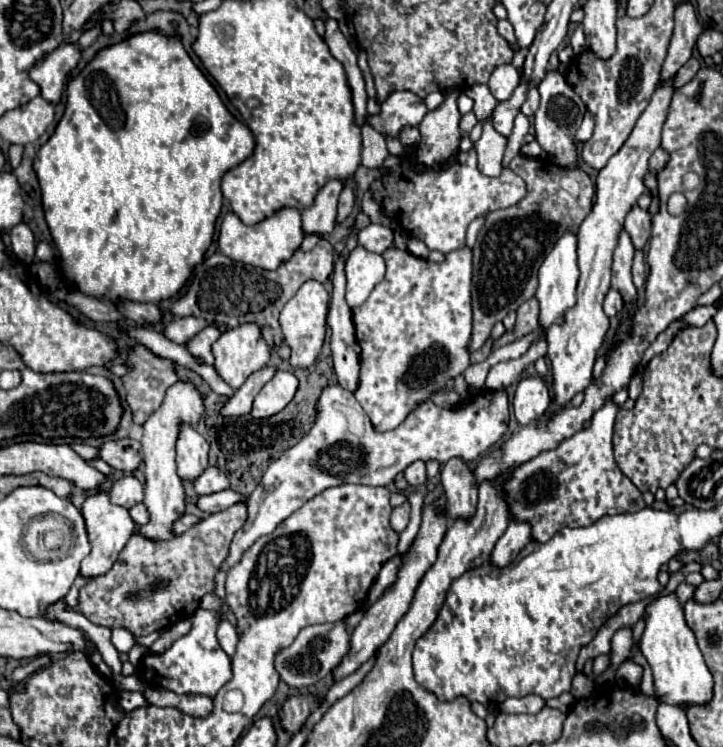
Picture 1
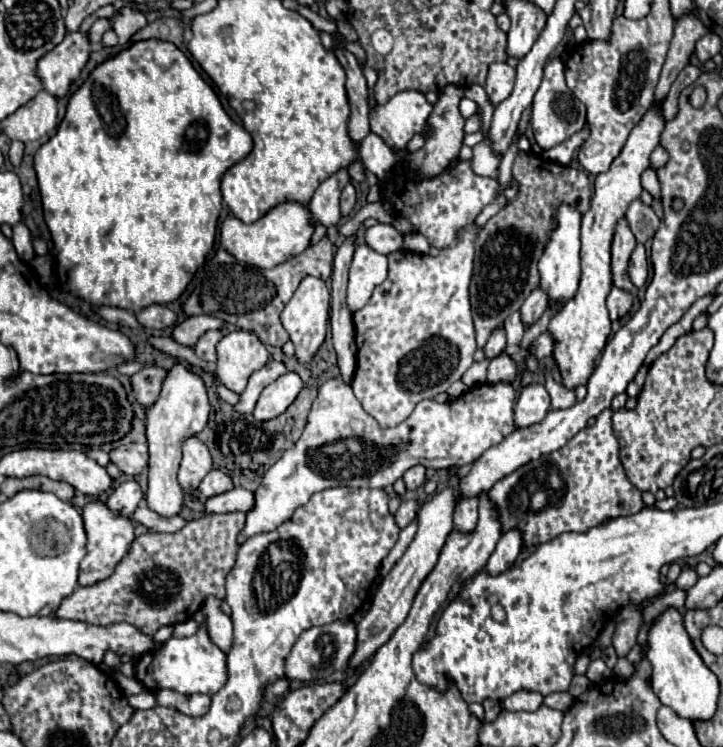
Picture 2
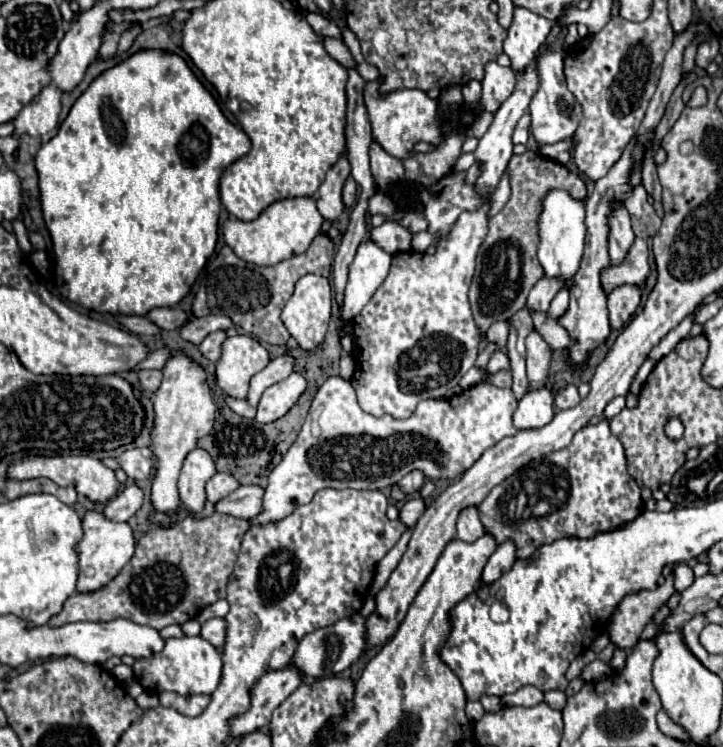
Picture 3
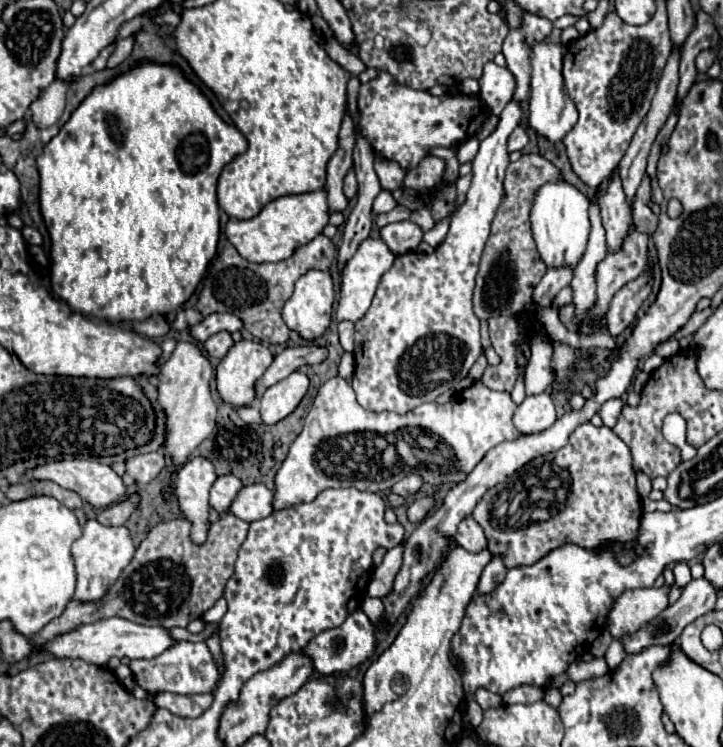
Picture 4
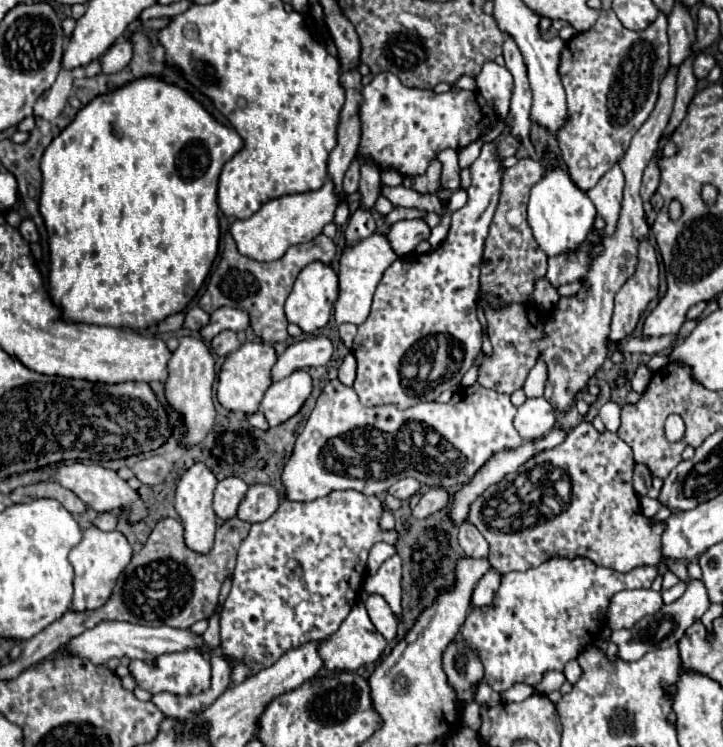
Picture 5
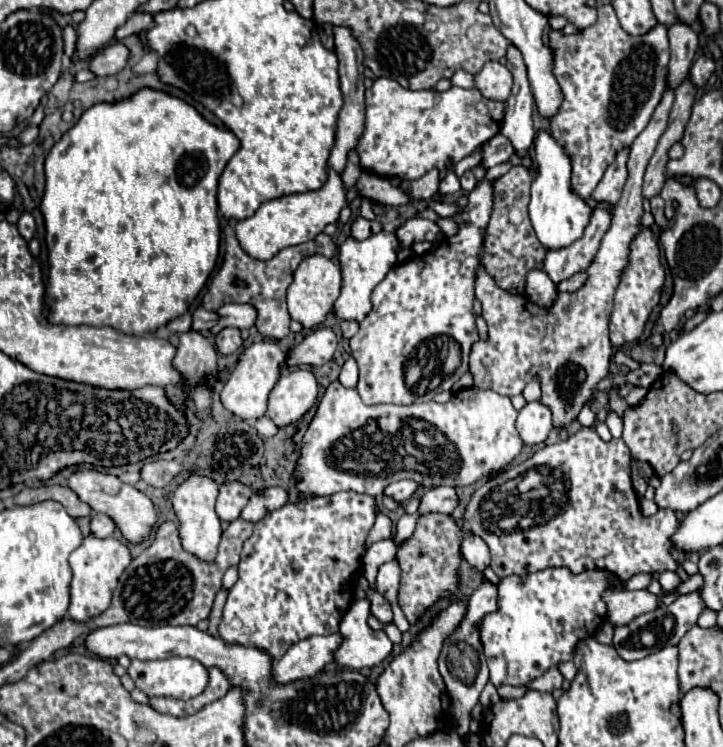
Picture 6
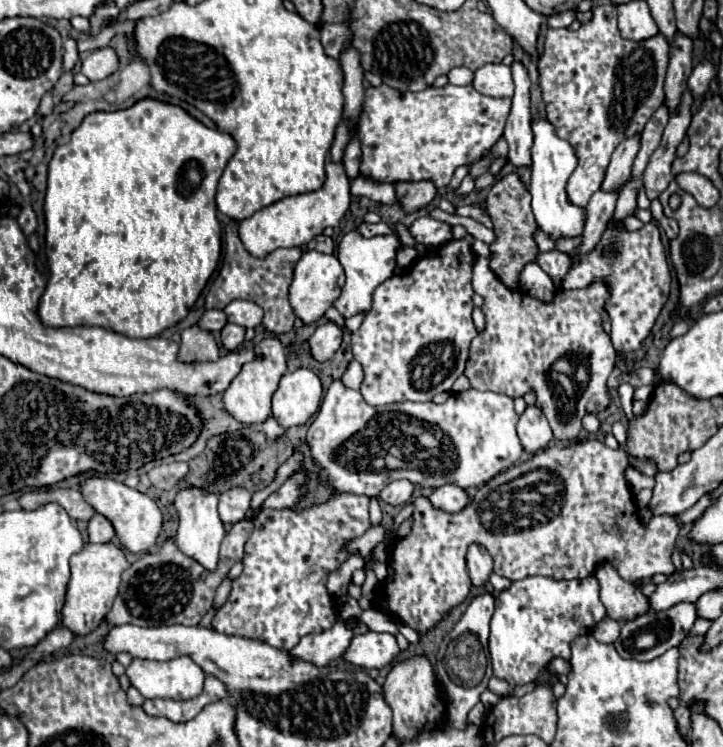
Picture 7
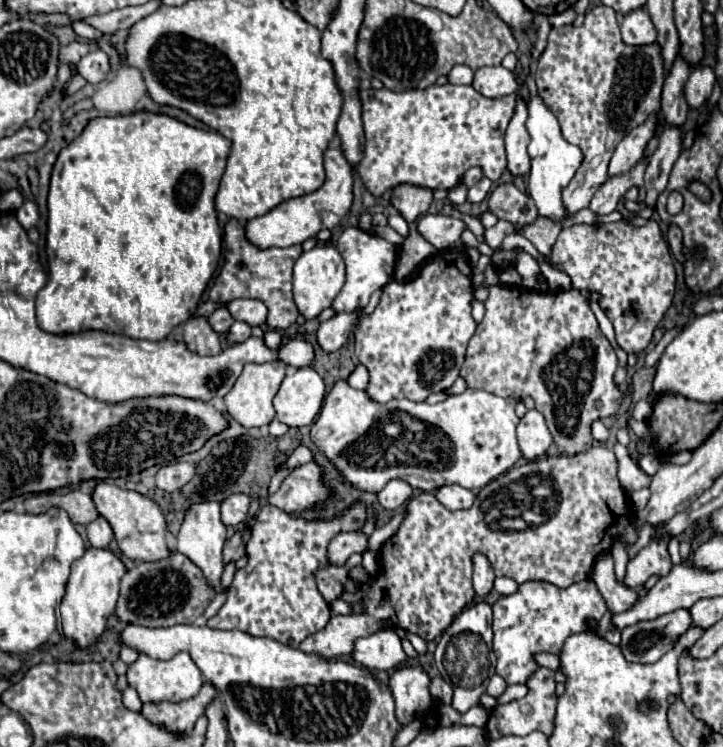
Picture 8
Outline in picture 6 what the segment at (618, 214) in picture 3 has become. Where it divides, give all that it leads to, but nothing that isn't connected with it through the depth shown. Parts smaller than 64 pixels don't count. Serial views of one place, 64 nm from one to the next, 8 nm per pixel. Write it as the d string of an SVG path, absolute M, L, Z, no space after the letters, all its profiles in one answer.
M624 148L616 156L616 160L604 172L596 190L592 192L590 198L598 204L598 208L604 208L608 212L614 210L614 206L622 194L622 186L626 182L626 158L628 158L628 148Z

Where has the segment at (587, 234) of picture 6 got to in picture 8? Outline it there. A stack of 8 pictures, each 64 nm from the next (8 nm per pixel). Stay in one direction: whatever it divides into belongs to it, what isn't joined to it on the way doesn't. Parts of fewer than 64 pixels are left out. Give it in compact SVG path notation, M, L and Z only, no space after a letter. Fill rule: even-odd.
M638 162L628 174L622 174L622 176L614 176L610 180L606 180L594 194L592 202L590 202L590 210L594 214L610 214L616 210L620 198L632 188L632 186L644 186L644 168L646 164L644 162ZM508 234L506 238L504 238L504 242L502 242L502 248L504 250L512 250L512 248L522 248L522 250L526 250L528 254L532 254L538 262L542 262L542 260L548 260L550 262L550 258L546 258L544 254L540 254L522 234Z

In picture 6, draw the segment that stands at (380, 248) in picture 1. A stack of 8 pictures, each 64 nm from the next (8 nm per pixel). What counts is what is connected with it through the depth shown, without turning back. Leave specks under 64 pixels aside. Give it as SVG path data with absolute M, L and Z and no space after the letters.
M410 218L396 230L400 248L410 248L414 242L424 242L424 240L434 242L438 236L442 236L442 230L436 226L436 222L422 218Z

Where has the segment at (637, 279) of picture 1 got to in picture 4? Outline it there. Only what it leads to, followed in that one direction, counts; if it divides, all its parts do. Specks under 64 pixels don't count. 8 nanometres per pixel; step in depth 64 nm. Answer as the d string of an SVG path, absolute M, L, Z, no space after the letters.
M634 228L630 230L630 238L626 238L626 246L618 254L610 254L598 264L596 284L598 284L598 300L590 310L590 318L606 316L610 298L628 282L636 280L648 268L648 236L638 234Z

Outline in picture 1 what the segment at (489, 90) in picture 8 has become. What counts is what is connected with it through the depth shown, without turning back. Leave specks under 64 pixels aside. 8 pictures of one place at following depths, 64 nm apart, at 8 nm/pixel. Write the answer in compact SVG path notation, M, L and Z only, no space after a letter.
M506 64L506 66L498 66L492 72L488 88L494 94L494 98L498 102L502 102L502 100L508 100L514 94L518 84L520 84L520 72L512 64Z

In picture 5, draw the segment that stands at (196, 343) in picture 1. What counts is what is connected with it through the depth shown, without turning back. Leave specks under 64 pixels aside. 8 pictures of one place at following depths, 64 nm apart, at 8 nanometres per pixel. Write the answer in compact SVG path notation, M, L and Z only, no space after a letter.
M224 330L220 332L218 336L214 336L210 340L210 350L216 354L216 356L228 356L230 352L234 352L236 348L240 346L238 338L236 338L236 332L232 330Z

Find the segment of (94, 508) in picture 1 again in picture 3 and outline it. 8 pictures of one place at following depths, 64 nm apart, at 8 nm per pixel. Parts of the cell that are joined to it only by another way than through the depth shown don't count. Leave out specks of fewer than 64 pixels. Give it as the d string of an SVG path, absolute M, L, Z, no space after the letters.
M96 510L86 512L86 516L82 518L82 528L84 528L84 538L78 544L78 556L80 556L78 592L94 592L106 586L106 582L110 582L110 578L114 578L118 570L122 570L122 566L130 562L136 542L128 522L108 520L102 512Z

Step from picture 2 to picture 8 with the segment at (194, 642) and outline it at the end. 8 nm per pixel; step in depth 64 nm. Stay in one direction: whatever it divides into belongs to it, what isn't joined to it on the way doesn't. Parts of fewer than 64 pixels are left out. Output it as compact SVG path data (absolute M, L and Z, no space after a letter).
M180 652L170 660L154 660L150 656L138 656L134 664L128 666L128 684L138 692L142 702L182 702L188 698L194 698L200 692L200 686L204 684L202 672L190 658L190 654Z

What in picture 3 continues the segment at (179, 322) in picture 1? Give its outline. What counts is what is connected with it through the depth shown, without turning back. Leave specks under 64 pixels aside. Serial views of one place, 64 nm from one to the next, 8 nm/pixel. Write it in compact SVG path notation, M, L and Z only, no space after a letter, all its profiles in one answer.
M208 314L208 316L202 316L202 318L190 316L190 320L180 328L180 336L184 340L188 340L190 344L198 346L202 342L202 338L206 338L210 332L228 330L230 326L232 326L230 318L220 316L220 314Z

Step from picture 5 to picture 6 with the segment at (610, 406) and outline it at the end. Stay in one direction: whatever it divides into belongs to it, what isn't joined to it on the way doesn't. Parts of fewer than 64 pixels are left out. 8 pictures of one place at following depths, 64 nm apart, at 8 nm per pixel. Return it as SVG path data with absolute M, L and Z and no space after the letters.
M608 410L608 414L606 414L606 426L608 426L608 430L610 430L610 434L614 438L622 436L622 418L614 410Z

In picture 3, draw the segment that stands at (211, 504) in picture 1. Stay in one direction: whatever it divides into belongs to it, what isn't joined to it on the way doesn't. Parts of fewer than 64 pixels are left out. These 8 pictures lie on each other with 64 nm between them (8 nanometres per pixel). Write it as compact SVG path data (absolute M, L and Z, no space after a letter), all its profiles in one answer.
M238 486L232 494L218 500L214 504L216 512L238 516L238 518L254 518L258 510L262 510L262 488L258 486Z

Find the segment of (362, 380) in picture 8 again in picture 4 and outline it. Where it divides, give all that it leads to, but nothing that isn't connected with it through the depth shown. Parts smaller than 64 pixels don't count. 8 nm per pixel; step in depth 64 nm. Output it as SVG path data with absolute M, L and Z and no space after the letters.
M346 352L346 354L342 356L342 362L340 362L340 368L338 368L338 374L340 374L346 382L352 380L352 374L354 374L354 356L352 356L350 352Z

